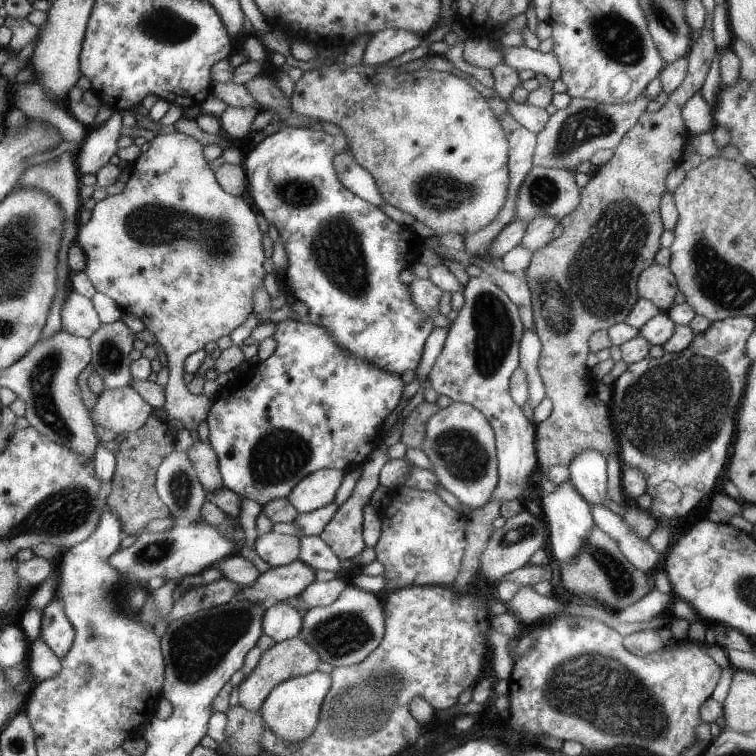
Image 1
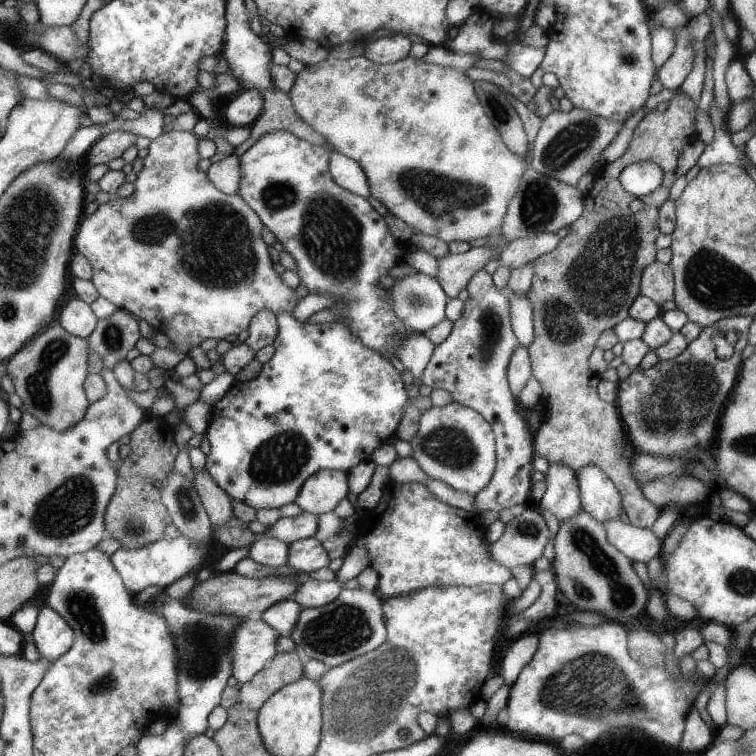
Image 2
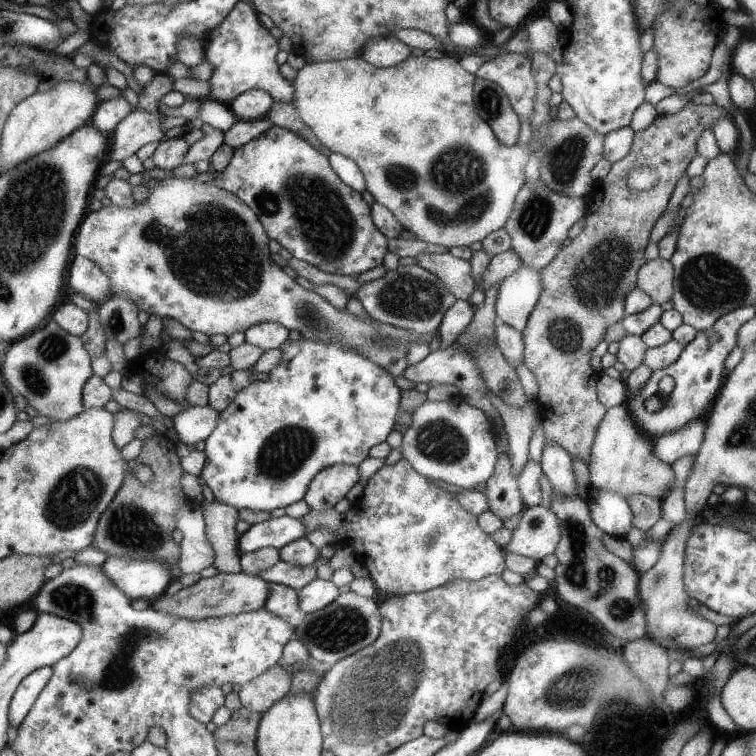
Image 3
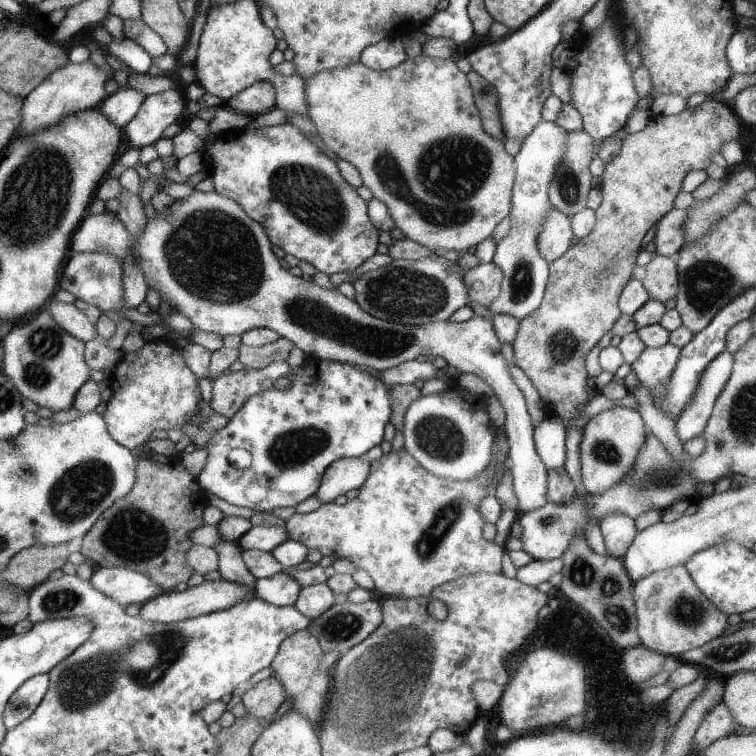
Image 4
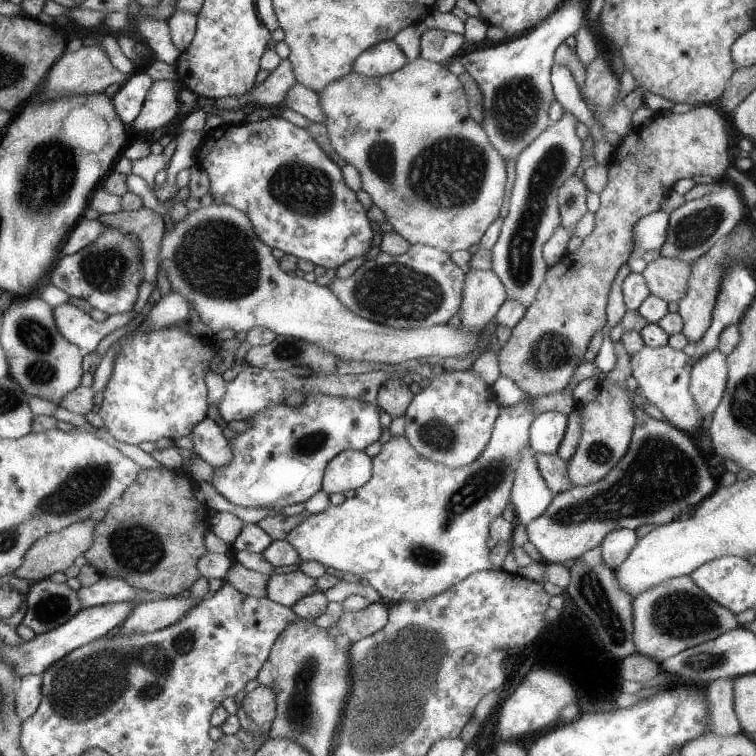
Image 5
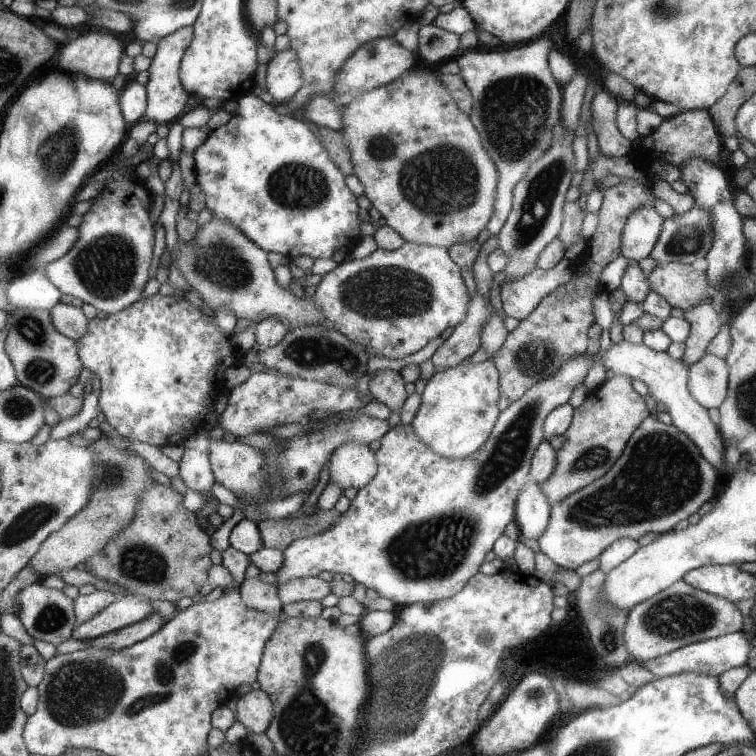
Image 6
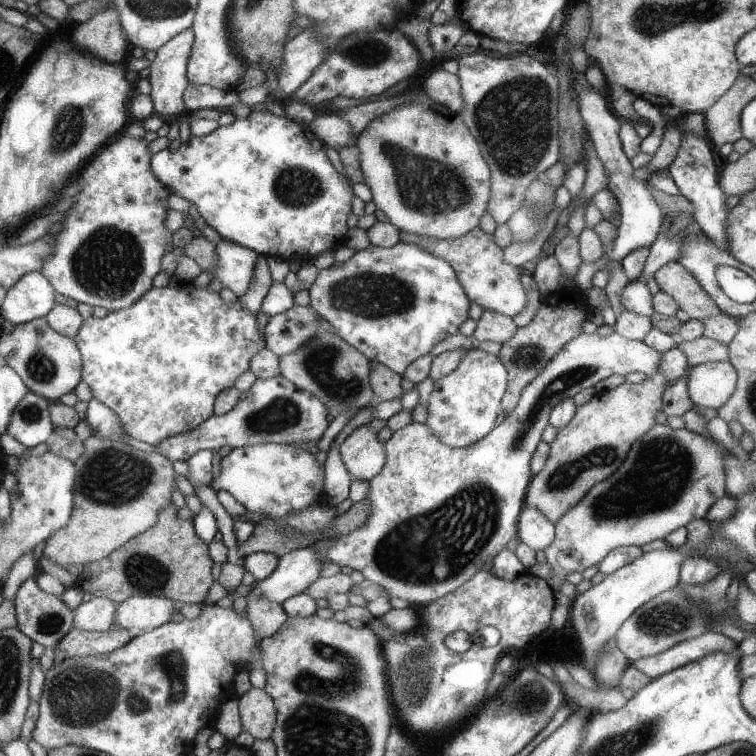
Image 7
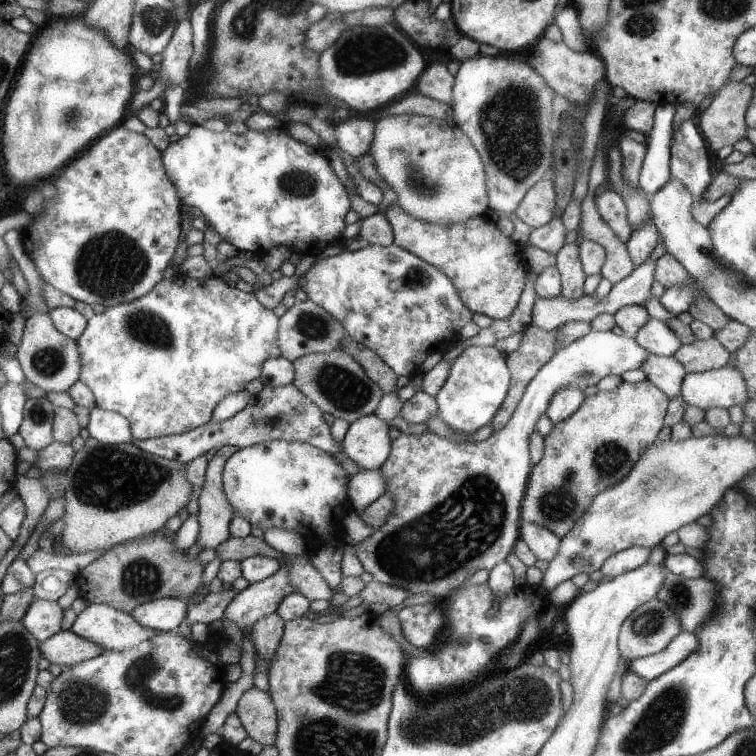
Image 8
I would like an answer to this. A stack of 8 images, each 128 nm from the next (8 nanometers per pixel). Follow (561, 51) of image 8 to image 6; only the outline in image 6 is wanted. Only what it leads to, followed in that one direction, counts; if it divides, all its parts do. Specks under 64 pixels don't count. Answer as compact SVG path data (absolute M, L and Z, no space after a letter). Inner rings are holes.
M596 91L589 104L591 128L596 136L601 155L621 157L632 149L632 142L627 140L615 124L618 102L609 93ZM653 206L637 207L631 211L622 228L621 254L627 260L645 258L659 236L664 219Z

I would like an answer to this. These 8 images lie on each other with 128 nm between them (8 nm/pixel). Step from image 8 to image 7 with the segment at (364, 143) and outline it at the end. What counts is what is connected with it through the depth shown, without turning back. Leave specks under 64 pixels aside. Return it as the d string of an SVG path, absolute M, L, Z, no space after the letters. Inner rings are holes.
M335 112L313 117L309 128L323 144L336 152L342 147L356 146L356 136L351 134L350 124Z

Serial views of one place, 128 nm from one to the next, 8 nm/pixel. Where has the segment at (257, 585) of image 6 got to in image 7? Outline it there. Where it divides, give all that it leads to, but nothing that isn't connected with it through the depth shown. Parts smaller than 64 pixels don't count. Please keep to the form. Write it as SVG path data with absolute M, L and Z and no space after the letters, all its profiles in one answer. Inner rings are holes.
M247 596L245 612L259 640L270 637L288 619L282 606L271 601Z

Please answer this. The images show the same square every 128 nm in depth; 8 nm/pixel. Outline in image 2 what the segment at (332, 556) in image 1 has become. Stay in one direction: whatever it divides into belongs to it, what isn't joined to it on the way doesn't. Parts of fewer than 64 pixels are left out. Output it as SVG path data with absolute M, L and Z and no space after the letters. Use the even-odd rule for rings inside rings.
M313 537L297 539L288 544L286 563L299 573L309 573L323 568L330 559L323 545Z

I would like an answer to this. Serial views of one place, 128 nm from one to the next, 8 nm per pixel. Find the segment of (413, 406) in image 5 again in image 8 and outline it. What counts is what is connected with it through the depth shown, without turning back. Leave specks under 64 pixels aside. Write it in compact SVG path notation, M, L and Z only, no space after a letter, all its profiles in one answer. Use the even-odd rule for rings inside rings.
M465 347L454 358L447 378L434 396L438 408L438 418L449 428L463 434L472 435L479 426L489 424L497 408L502 406L510 386L510 371L505 355L495 347Z

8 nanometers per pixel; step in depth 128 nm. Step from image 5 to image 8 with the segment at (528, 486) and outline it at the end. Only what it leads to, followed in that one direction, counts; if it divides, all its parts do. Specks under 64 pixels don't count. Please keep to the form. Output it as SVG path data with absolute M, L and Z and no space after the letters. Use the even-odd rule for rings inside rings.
M521 524L521 538L539 560L549 562L559 548L559 538L547 528L533 524Z

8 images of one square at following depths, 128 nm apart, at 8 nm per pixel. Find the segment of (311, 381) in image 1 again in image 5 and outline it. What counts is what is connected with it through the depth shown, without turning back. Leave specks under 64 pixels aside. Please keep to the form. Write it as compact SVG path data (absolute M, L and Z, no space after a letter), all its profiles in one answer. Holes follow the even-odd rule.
M323 393L305 395L300 406L270 404L251 418L252 426L242 434L229 439L234 454L229 465L213 469L211 485L235 506L268 507L280 509L297 502L306 501L322 486L327 462L341 451L363 451L366 446L381 436L379 406L360 400L330 397Z

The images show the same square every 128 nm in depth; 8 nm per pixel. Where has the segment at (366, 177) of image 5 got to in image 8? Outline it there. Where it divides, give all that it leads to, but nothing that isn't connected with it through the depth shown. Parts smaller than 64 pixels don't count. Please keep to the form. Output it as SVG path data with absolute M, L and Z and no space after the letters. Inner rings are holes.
M385 115L374 119L370 152L377 174L397 195L395 201L407 214L428 223L458 223L472 216L485 215L488 206L485 171L479 153L469 137L453 120L435 120L425 115Z

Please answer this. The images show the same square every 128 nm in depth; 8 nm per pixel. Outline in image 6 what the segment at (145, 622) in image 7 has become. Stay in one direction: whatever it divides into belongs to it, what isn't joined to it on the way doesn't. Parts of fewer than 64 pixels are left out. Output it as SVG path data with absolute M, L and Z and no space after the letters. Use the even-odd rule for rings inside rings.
M131 594L118 596L95 616L80 625L75 624L69 637L71 640L89 642L108 632L118 631L120 628L142 621L152 612L148 599Z

